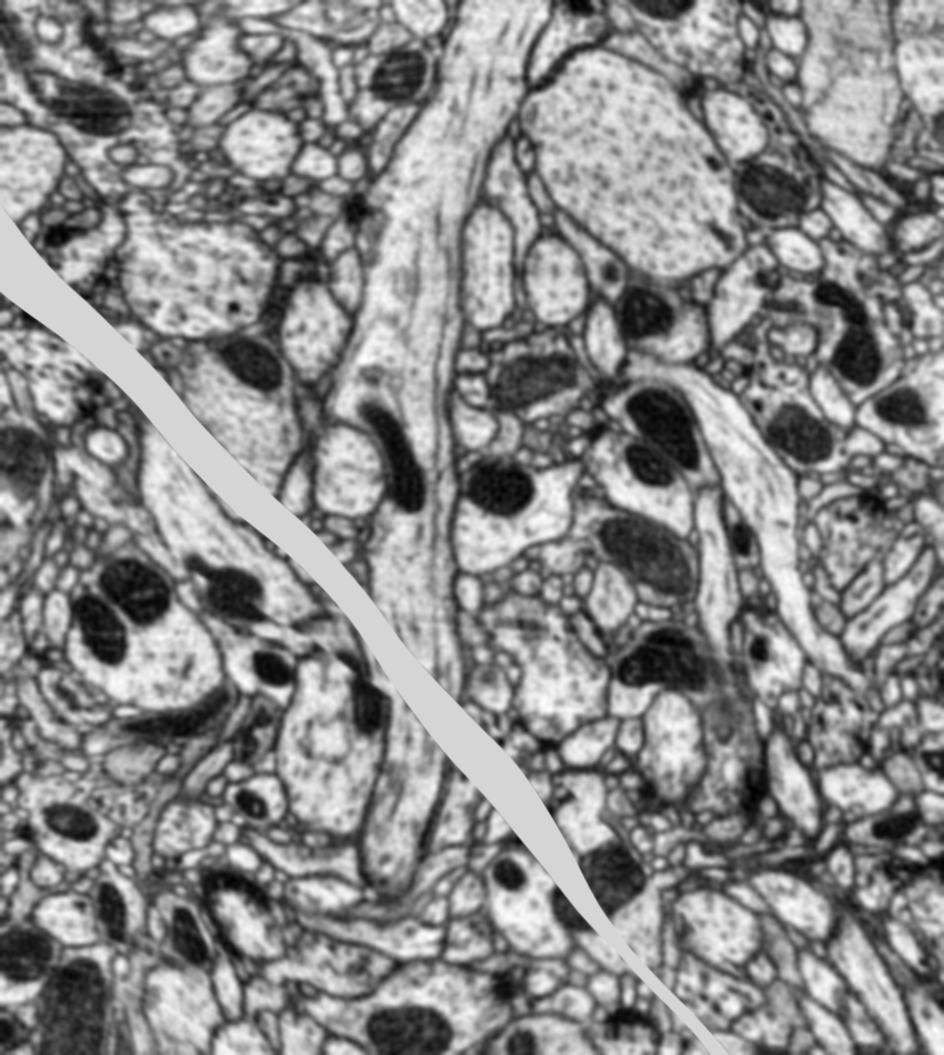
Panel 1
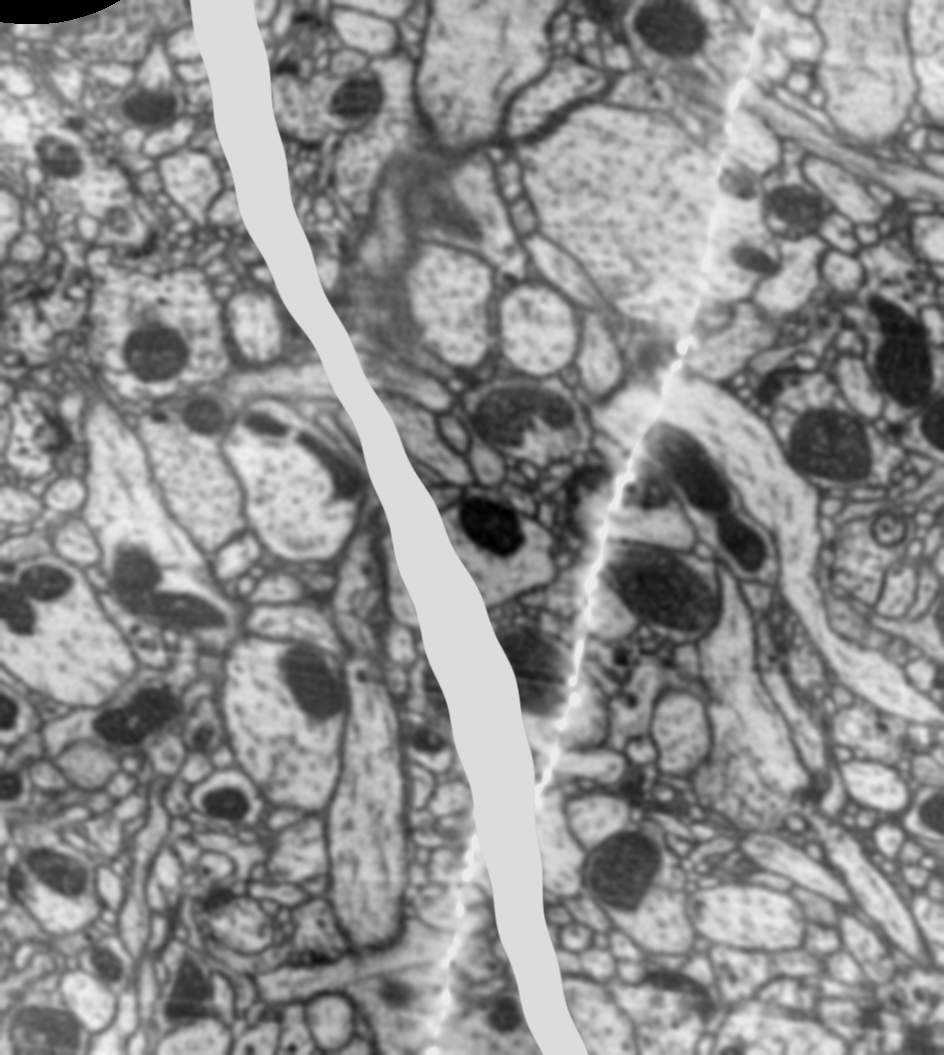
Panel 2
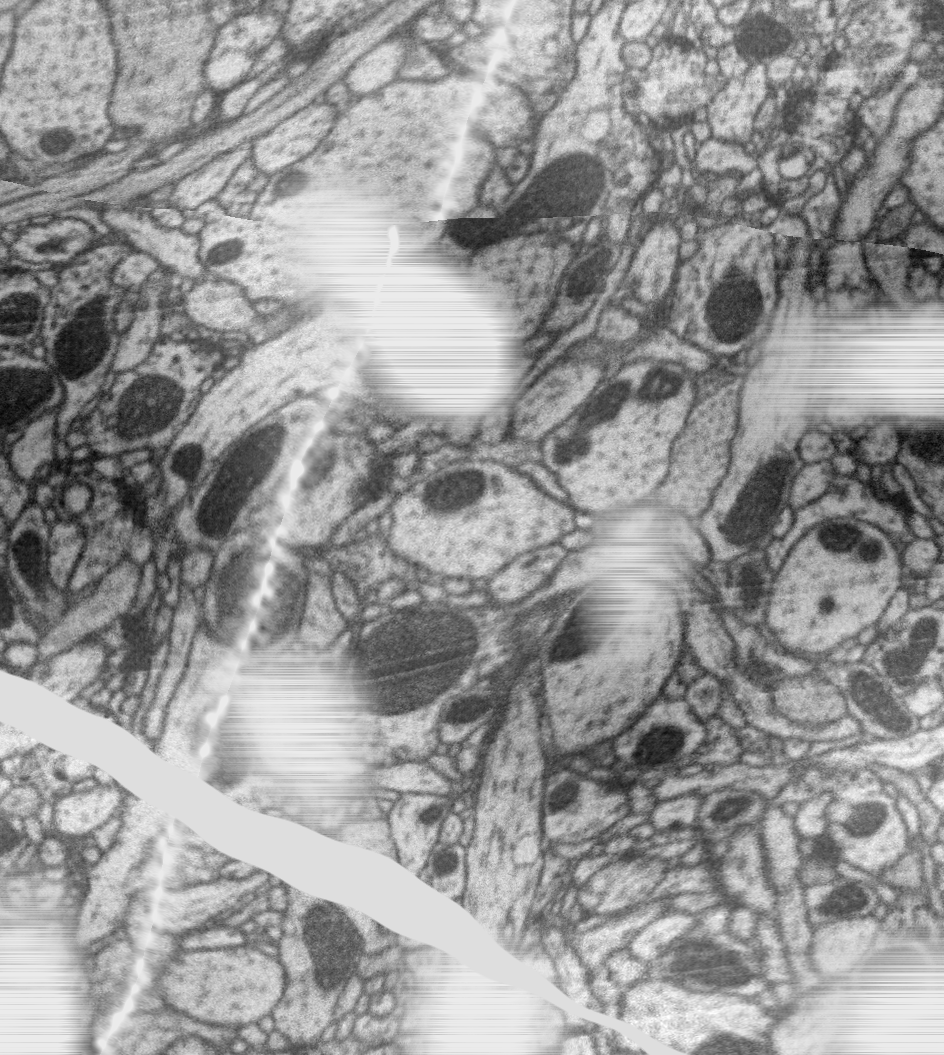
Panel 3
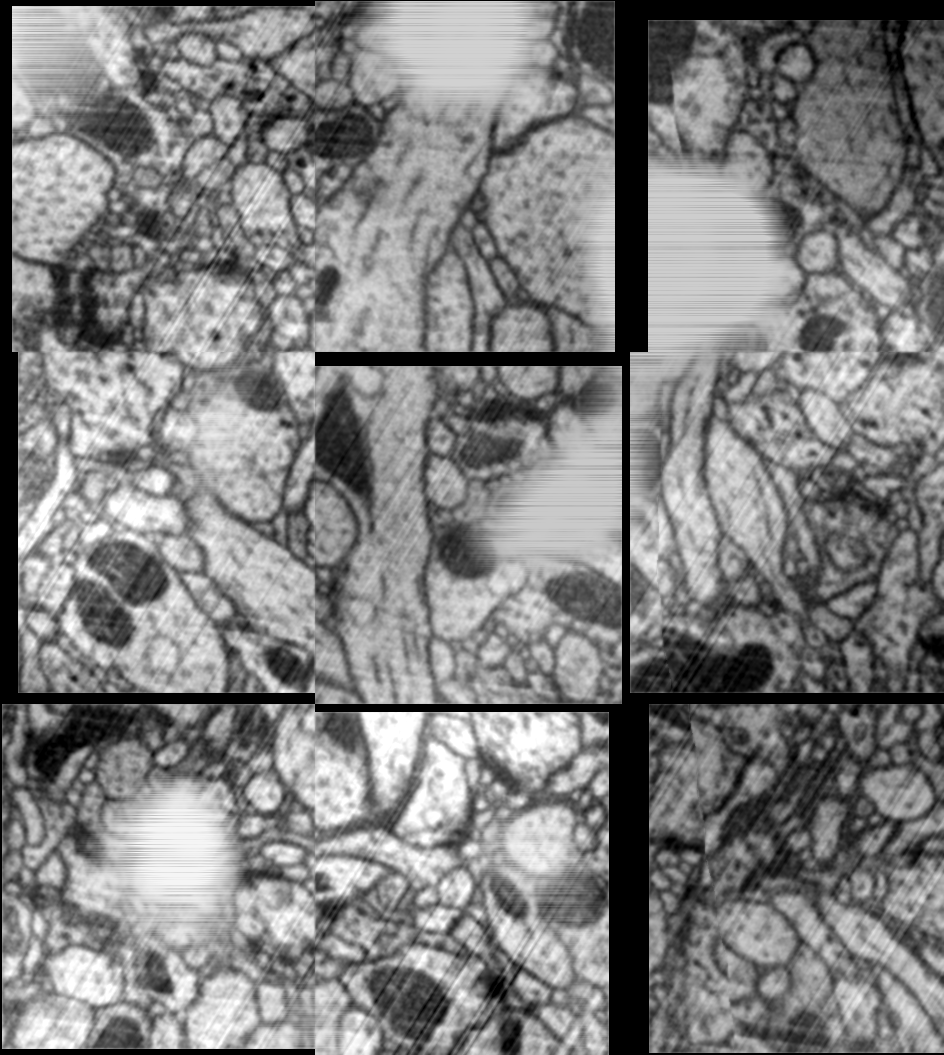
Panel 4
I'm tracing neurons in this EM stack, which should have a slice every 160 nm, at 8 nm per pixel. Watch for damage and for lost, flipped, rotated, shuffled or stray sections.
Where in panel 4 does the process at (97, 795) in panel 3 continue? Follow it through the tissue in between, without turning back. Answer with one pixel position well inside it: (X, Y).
(902, 794)

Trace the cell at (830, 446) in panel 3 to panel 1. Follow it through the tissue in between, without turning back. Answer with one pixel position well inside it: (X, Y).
(105, 444)

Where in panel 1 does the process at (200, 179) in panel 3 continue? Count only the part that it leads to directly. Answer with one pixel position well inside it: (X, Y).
(850, 216)

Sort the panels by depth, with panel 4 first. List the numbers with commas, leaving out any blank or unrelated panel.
4, 1, 2, 3

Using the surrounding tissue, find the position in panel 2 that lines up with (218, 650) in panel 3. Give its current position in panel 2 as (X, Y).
(728, 655)

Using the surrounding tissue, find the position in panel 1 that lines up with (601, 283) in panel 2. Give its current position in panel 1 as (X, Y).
(597, 231)

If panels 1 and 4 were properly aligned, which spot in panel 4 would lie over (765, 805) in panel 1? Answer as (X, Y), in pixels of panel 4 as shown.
(787, 809)

